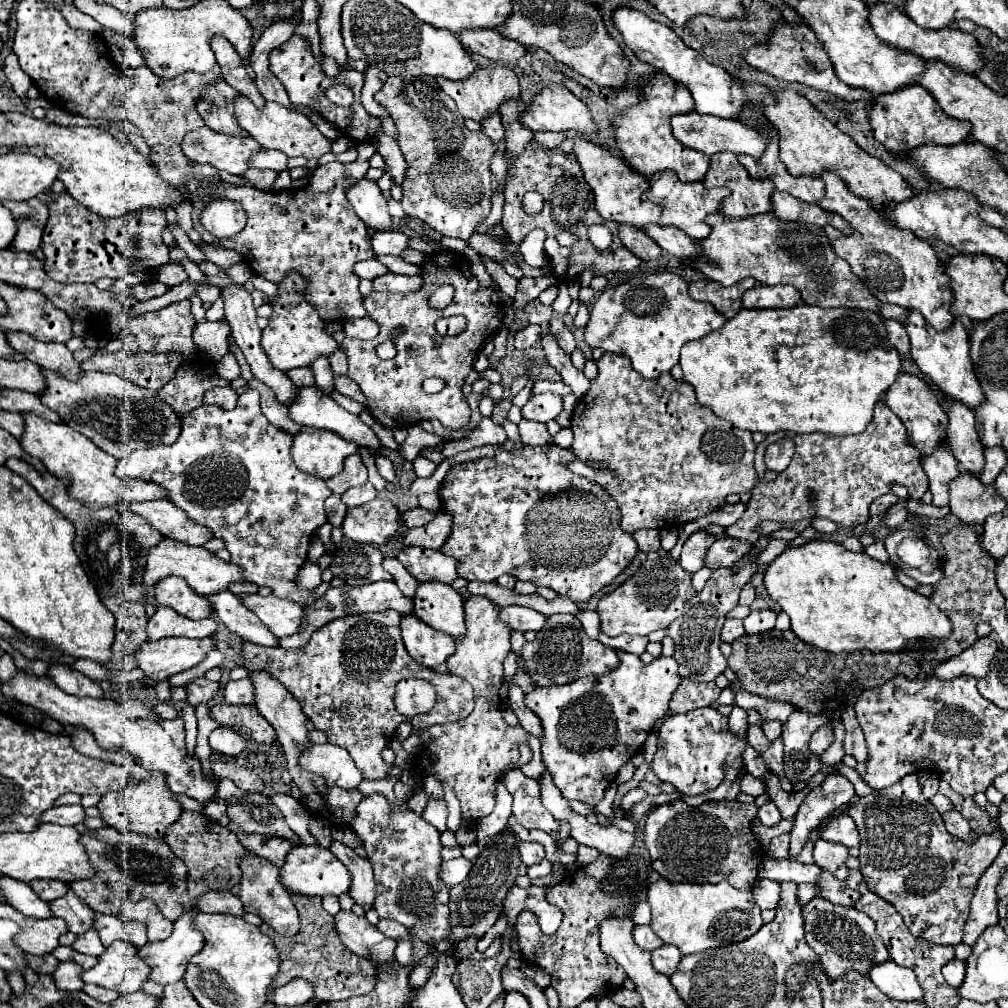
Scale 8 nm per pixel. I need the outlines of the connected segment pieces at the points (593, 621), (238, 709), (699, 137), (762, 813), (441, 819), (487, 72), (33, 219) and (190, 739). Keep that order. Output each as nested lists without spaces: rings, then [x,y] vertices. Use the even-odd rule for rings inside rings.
[[[578,611],[576,617],[578,617],[578,621],[582,623],[584,631],[586,631],[590,637],[596,639],[598,633],[600,633],[600,619],[598,619],[598,613],[596,613],[596,611]]]
[[[218,703],[210,707],[210,719],[214,719],[218,725],[236,729],[258,743],[272,743],[276,739],[274,727],[270,727],[270,723],[258,713],[254,705]]]
[[[696,111],[684,113],[684,115],[674,115],[670,119],[672,123],[672,133],[674,137],[694,149],[700,151],[704,155],[714,155],[720,151],[730,151],[730,153],[746,153],[752,155],[754,159],[758,159],[762,155],[762,151],[766,149],[766,139],[762,139],[762,135],[758,135],[758,131],[746,123],[740,123],[736,119],[722,119],[722,117],[714,117],[714,115],[702,115]]]
[[[768,801],[768,803],[764,803],[764,805],[758,809],[758,819],[760,819],[764,825],[776,825],[782,817],[780,817],[780,811],[778,811],[778,807],[774,805],[774,801]]]
[[[430,799],[422,817],[428,823],[432,823],[440,833],[444,833],[446,831],[446,801],[442,801],[442,799]]]
[[[498,63],[478,67],[474,71],[474,75],[470,75],[468,79],[462,79],[462,81],[450,81],[450,79],[442,79],[442,77],[438,77],[436,81],[438,81],[440,89],[454,99],[460,115],[462,117],[472,117],[474,121],[480,121],[482,117],[488,117],[490,113],[496,113],[502,101],[520,97],[520,85],[518,85],[516,73],[510,67],[504,67],[504,65],[498,65]]]
[[[36,197],[28,201],[4,201],[4,205],[12,211],[18,227],[10,249],[34,253],[40,247],[40,239],[48,219],[48,207]]]
[[[184,705],[180,711],[180,717],[184,720],[186,730],[186,749],[189,755],[194,755],[196,747],[196,713],[194,705]]]

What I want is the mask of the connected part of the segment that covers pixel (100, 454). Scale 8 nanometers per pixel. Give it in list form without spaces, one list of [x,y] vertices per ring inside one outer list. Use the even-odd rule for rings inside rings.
[[[22,413],[24,417],[24,433],[20,439],[22,449],[44,463],[44,467],[62,479],[68,479],[72,483],[72,497],[84,503],[90,509],[102,509],[102,507],[118,507],[118,503],[142,503],[152,499],[166,497],[166,491],[162,487],[144,481],[144,479],[120,479],[116,477],[116,459],[112,455],[106,455],[102,449],[98,449],[88,437],[76,433],[74,429],[66,427],[64,423],[52,423],[46,421],[34,413]]]

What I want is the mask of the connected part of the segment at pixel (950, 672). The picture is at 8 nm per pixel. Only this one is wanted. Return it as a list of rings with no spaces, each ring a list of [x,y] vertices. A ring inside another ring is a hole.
[[[992,637],[978,639],[972,647],[968,647],[960,655],[954,655],[948,661],[940,663],[934,669],[934,675],[942,677],[942,679],[954,679],[958,675],[968,675],[968,677],[980,679],[982,675],[986,675],[994,653],[996,653],[996,641]]]

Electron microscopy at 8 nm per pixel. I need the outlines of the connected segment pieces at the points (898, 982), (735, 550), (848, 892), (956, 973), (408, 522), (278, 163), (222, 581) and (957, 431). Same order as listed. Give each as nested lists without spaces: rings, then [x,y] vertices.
[[[892,959],[878,963],[870,969],[868,977],[880,987],[886,995],[900,1001],[922,1001],[922,989],[916,981],[912,969],[900,967]]]
[[[730,537],[724,539],[716,539],[714,545],[706,551],[706,559],[704,559],[704,567],[708,569],[718,569],[718,567],[728,567],[734,561],[738,561],[738,555],[746,555],[746,551],[750,551],[750,543],[742,543]]]
[[[824,871],[822,879],[818,879],[818,885],[822,887],[822,891],[818,893],[818,897],[826,897],[830,903],[834,905],[842,905],[842,907],[852,907],[858,899],[860,893],[850,889],[844,881],[838,881],[832,873]]]
[[[952,959],[950,963],[946,963],[942,967],[942,975],[944,975],[946,983],[950,983],[954,989],[958,989],[962,985],[964,973],[966,973],[966,963],[960,959]]]
[[[416,507],[416,509],[408,509],[408,511],[402,513],[402,523],[404,523],[406,529],[422,527],[422,525],[426,525],[426,523],[430,523],[430,521],[432,521],[432,515],[430,515],[428,511],[420,509],[420,507]]]
[[[268,149],[254,153],[248,163],[248,167],[252,169],[274,169],[276,173],[284,171],[286,165],[288,165],[288,157],[282,151],[268,151]]]
[[[162,539],[158,545],[150,547],[146,553],[146,571],[142,577],[142,585],[148,589],[156,585],[160,577],[168,577],[168,575],[182,577],[200,595],[210,595],[212,591],[228,589],[230,583],[244,583],[242,571],[238,571],[238,567],[218,559],[214,553],[206,551],[204,547],[190,547],[174,539]]]
[[[946,397],[948,401],[948,429],[946,443],[952,445],[952,453],[958,459],[960,467],[968,473],[978,475],[984,463],[984,447],[978,437],[976,419],[972,409],[962,407],[960,401]]]

